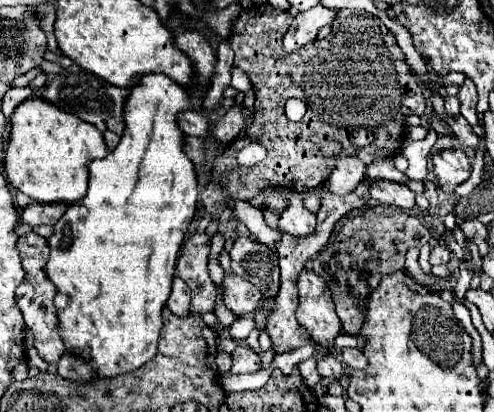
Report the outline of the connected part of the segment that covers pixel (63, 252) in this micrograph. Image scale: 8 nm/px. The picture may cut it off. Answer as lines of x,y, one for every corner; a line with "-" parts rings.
173,17
165,27
173,31
177,49
191,59
197,87
183,87
167,75
147,73
129,89
129,101
125,101
123,113
125,129
119,145
107,157
89,165
89,189
85,197
67,209
67,213
55,223
55,233
47,239
51,255
45,273
59,291
53,301
59,309
59,333
67,351
89,361
101,377
135,371
155,355
163,327
161,309
171,293
175,261
197,209
197,177
193,163
183,151
185,135
177,129
177,113
201,107
213,79
217,55
209,37
197,29
183,27
185,21
189,21
189,17

